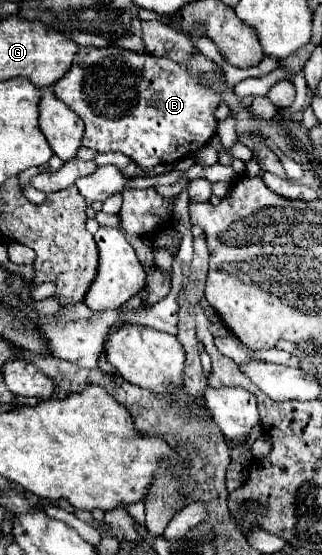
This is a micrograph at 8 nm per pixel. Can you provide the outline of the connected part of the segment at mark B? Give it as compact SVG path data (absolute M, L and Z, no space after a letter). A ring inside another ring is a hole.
M116 46L106 48L80 48L74 56L68 72L52 86L58 100L74 110L86 124L82 146L102 152L122 152L140 168L152 168L158 164L176 164L182 158L194 156L210 138L214 138L218 120L214 116L220 94L200 82L200 72L222 72L222 68L204 56L202 52L192 54L184 64L172 62L166 56L152 56L148 52L134 54Z

